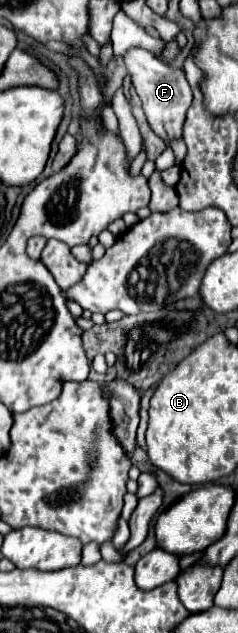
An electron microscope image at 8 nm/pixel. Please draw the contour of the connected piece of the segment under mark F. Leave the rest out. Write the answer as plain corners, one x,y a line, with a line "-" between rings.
142,48
128,50
124,54
124,62
126,62
128,72
132,74
132,86
136,88
136,94
142,100
142,110
144,110
146,120
148,120
150,128
154,130
154,134
160,136
162,140
166,140
166,144
170,144
168,140
182,138
186,110
192,104
192,90
184,76
184,70
172,68
170,64
166,64
164,60
156,58
152,52
142,50

